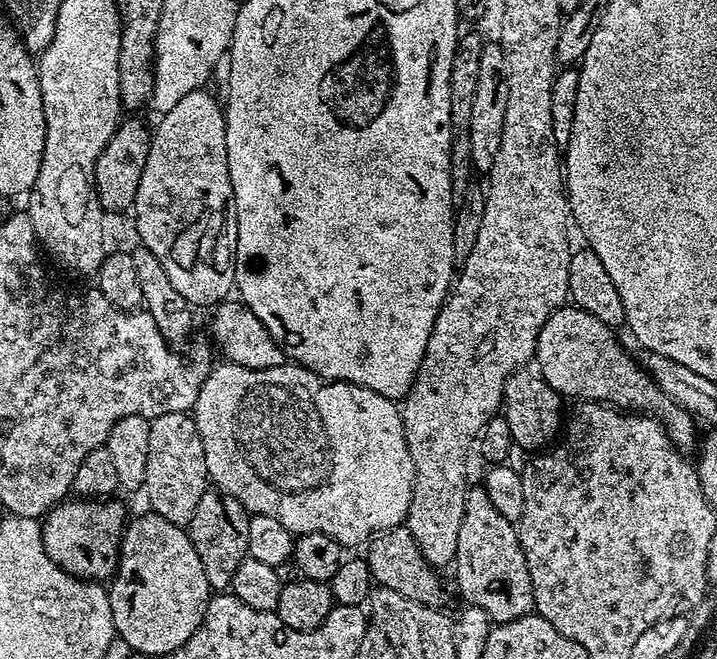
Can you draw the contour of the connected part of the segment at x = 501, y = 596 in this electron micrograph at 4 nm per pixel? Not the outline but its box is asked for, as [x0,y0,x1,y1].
[454,486,535,624]

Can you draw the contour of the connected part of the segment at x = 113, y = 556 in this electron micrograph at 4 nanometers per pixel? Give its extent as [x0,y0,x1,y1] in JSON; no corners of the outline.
[43,498,126,582]

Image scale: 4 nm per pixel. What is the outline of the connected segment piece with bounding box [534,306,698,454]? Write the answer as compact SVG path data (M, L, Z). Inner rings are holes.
M575 306L562 307L550 314L538 334L534 357L538 374L561 397L577 396L575 399L580 402L599 402L633 414L641 412L655 416L678 451L695 453L698 448L696 417L662 394L643 363L637 357L635 360L616 341L616 336L617 333L598 322L594 314L586 314Z

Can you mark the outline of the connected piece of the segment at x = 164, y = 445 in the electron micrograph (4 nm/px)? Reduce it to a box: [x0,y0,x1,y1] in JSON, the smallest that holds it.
[143,412,210,526]

